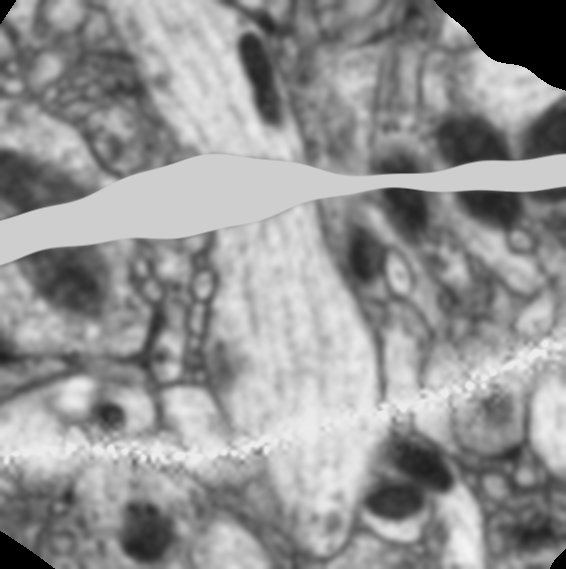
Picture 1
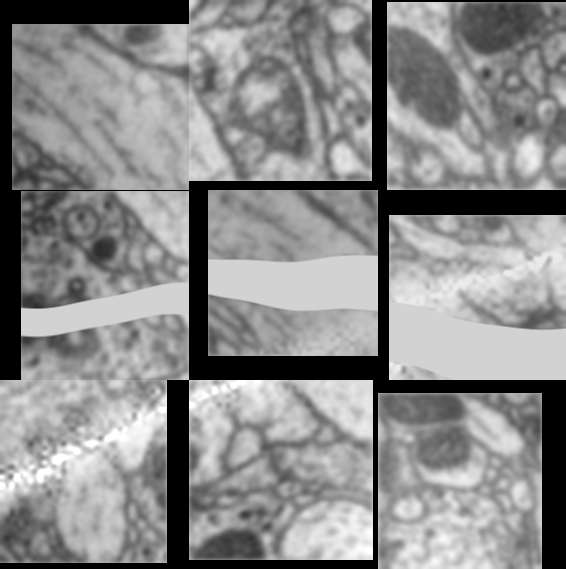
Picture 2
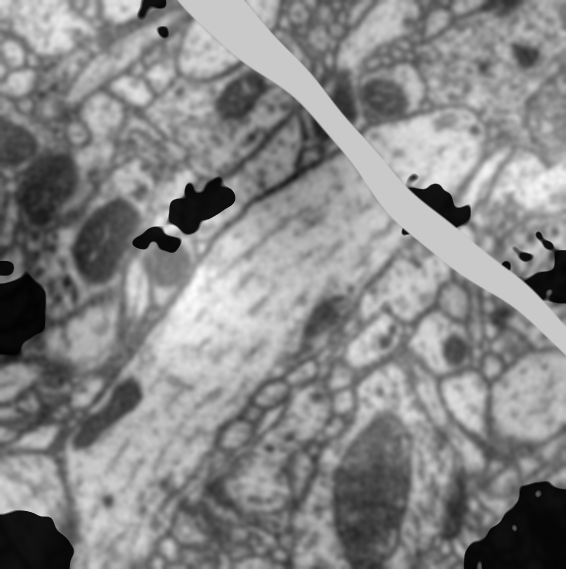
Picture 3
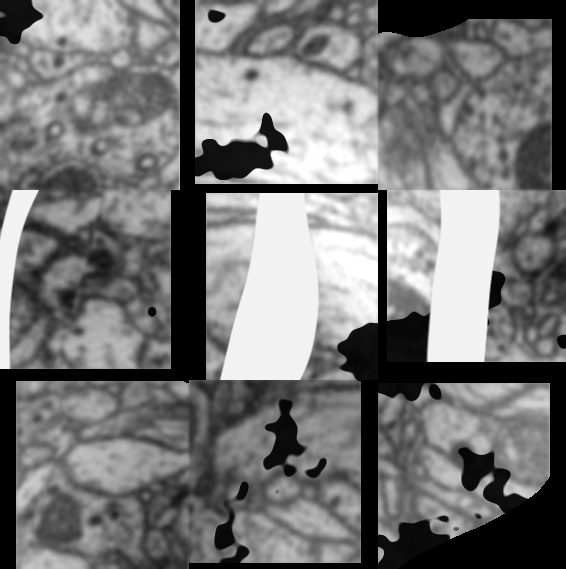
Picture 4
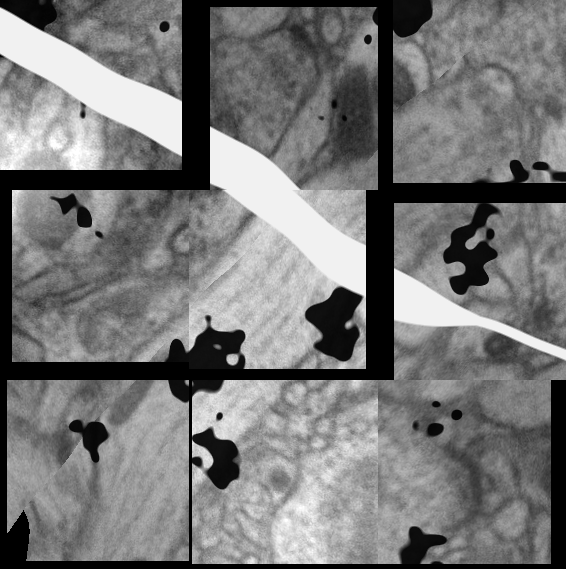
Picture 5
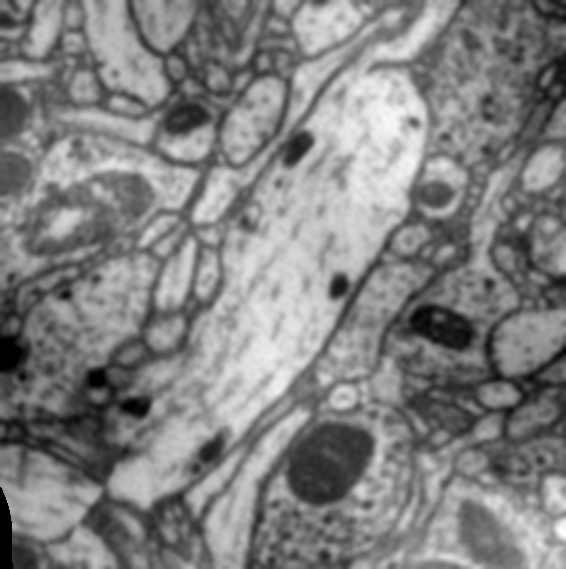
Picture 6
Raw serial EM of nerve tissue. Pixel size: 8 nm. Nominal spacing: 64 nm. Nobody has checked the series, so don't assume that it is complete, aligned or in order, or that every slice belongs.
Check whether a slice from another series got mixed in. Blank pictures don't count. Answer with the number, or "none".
none

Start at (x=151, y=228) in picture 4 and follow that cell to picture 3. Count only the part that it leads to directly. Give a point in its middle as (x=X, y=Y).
(x=416, y=282)

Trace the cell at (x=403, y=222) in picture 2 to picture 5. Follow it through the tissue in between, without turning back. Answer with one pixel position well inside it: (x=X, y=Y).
(x=156, y=259)

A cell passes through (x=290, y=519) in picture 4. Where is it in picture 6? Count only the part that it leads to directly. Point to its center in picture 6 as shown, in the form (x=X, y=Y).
(x=220, y=187)

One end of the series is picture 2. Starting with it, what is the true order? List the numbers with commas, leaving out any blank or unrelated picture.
2, 5, 1, 3, 6, 4

